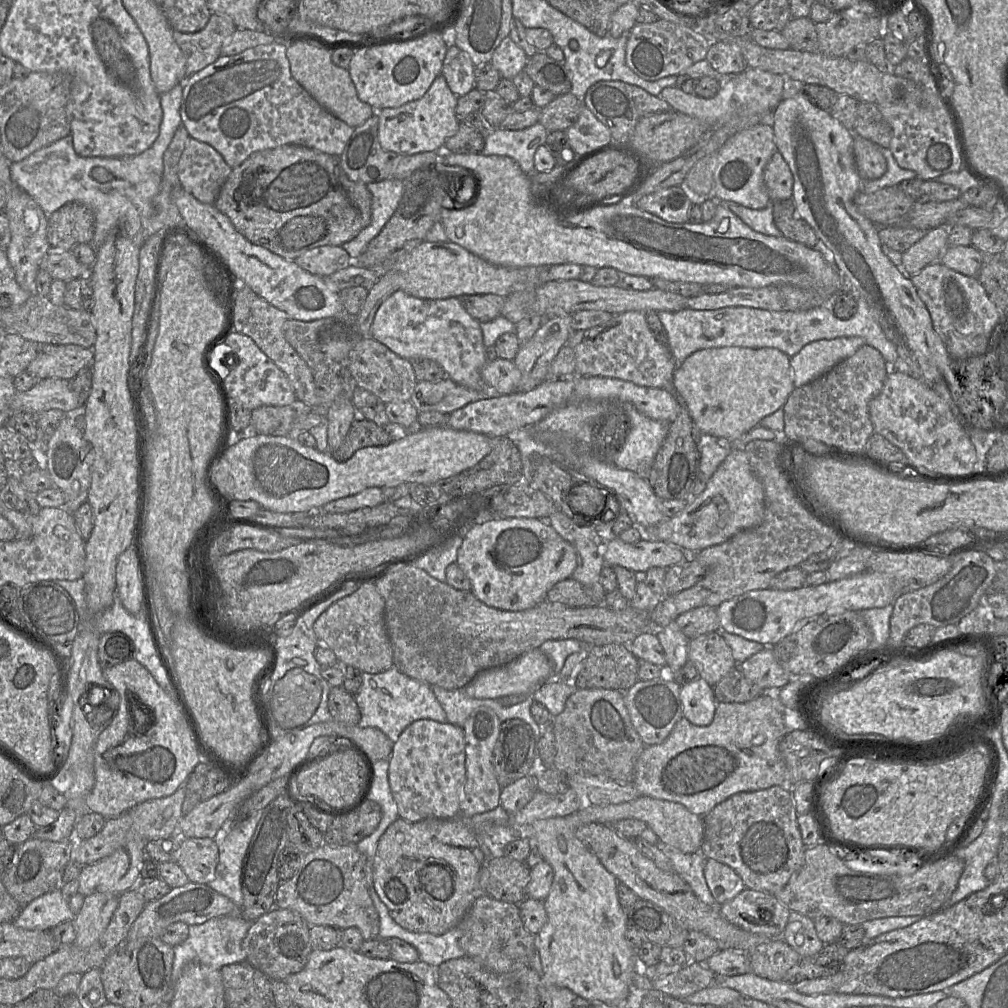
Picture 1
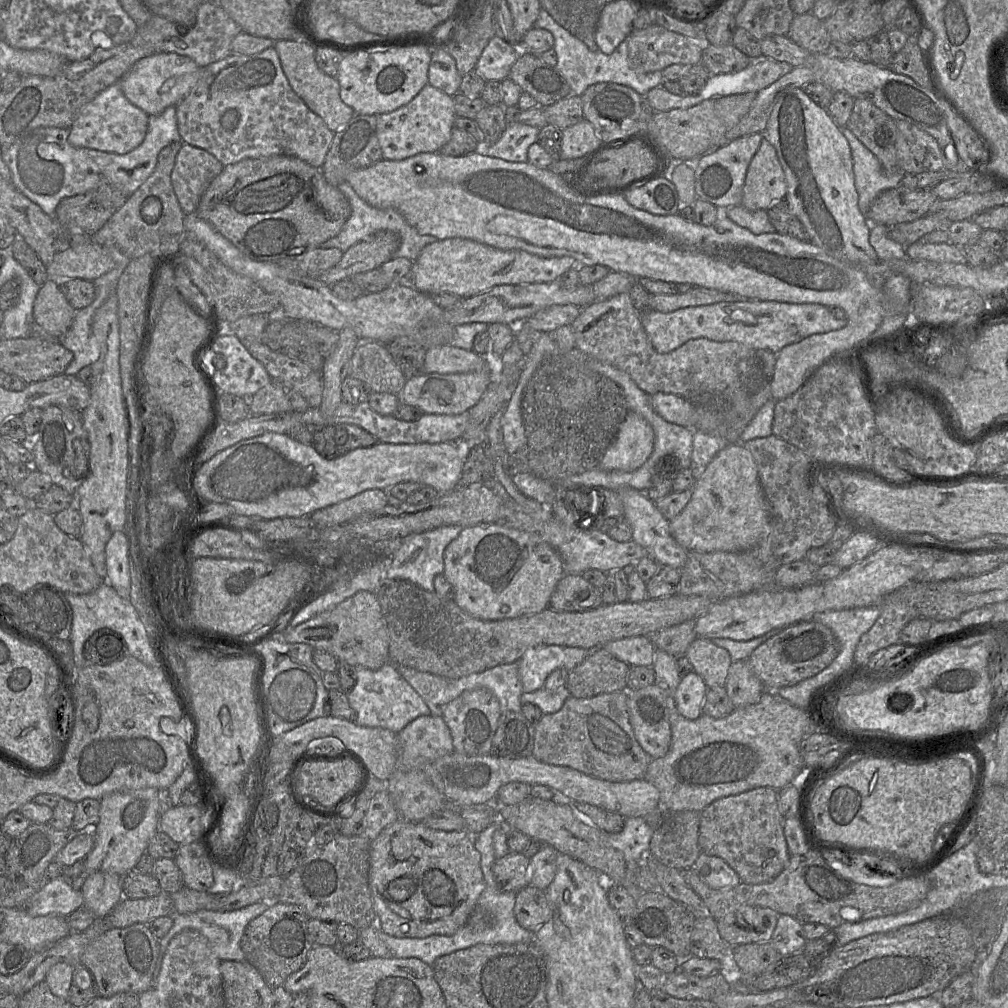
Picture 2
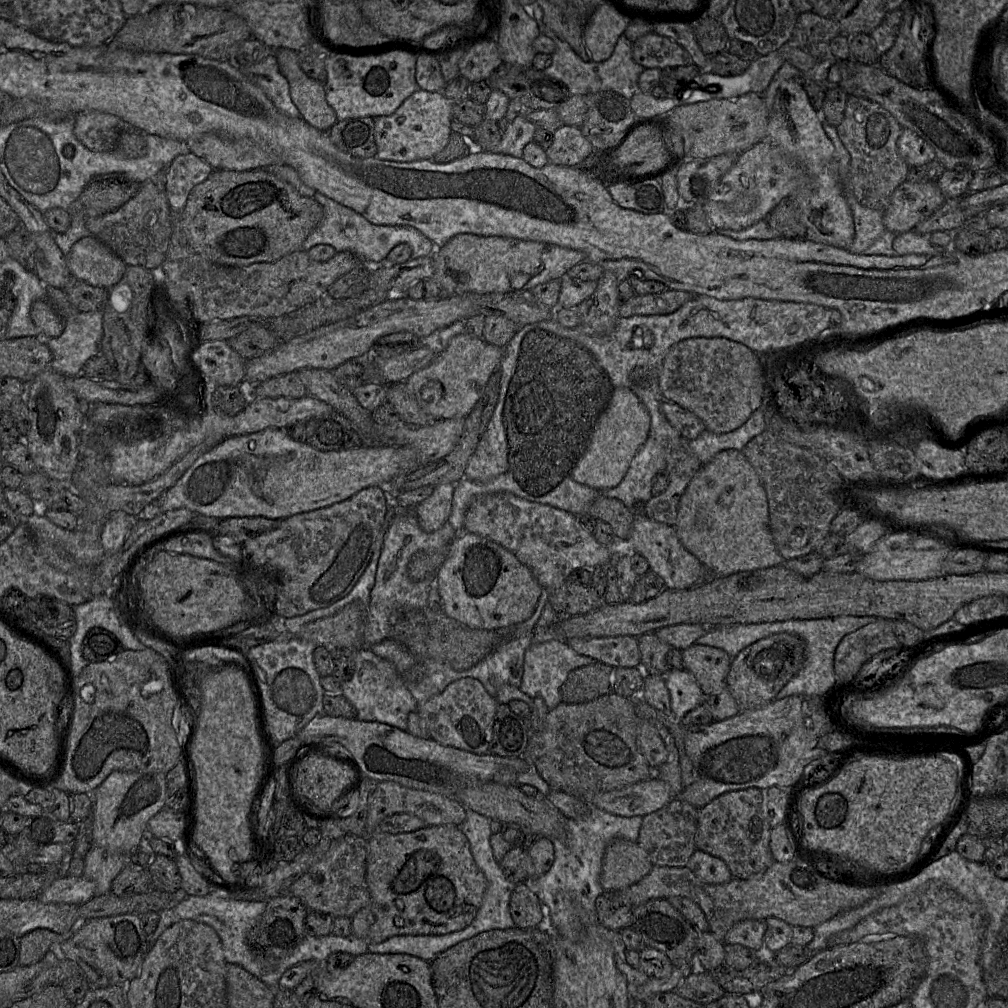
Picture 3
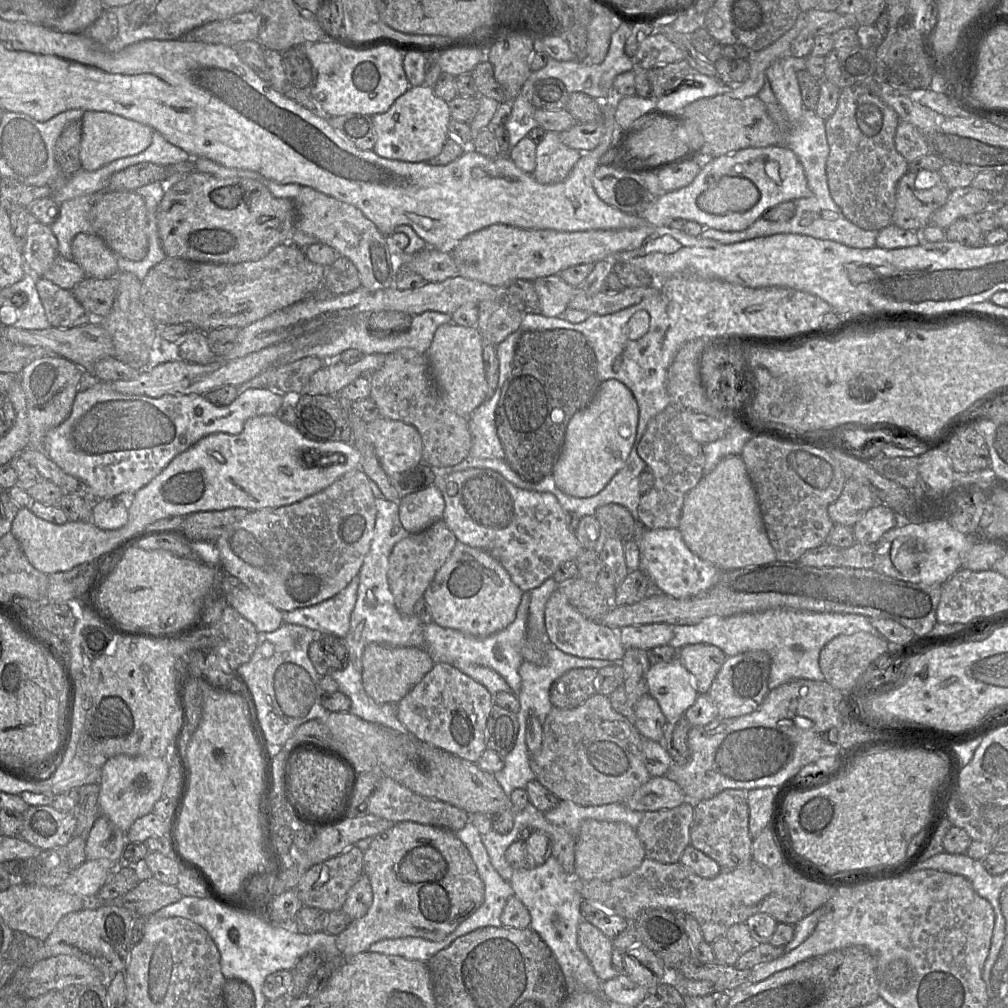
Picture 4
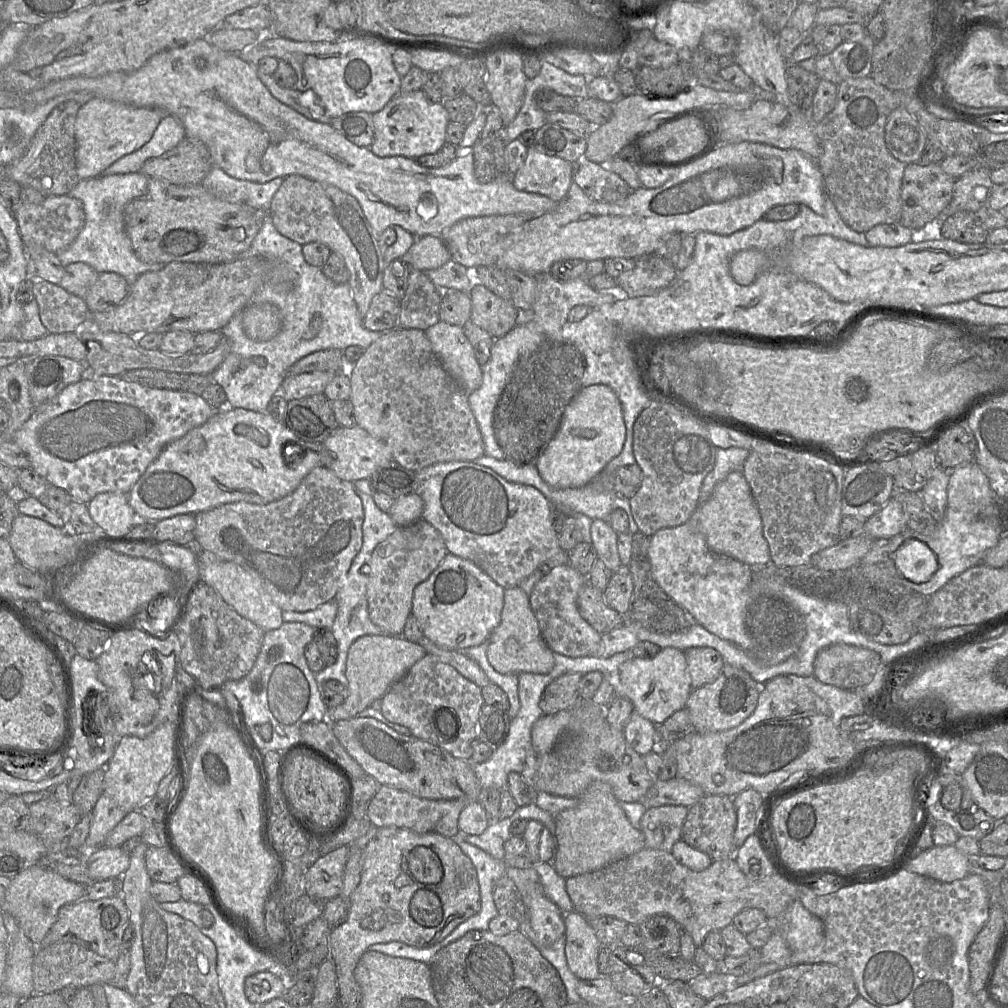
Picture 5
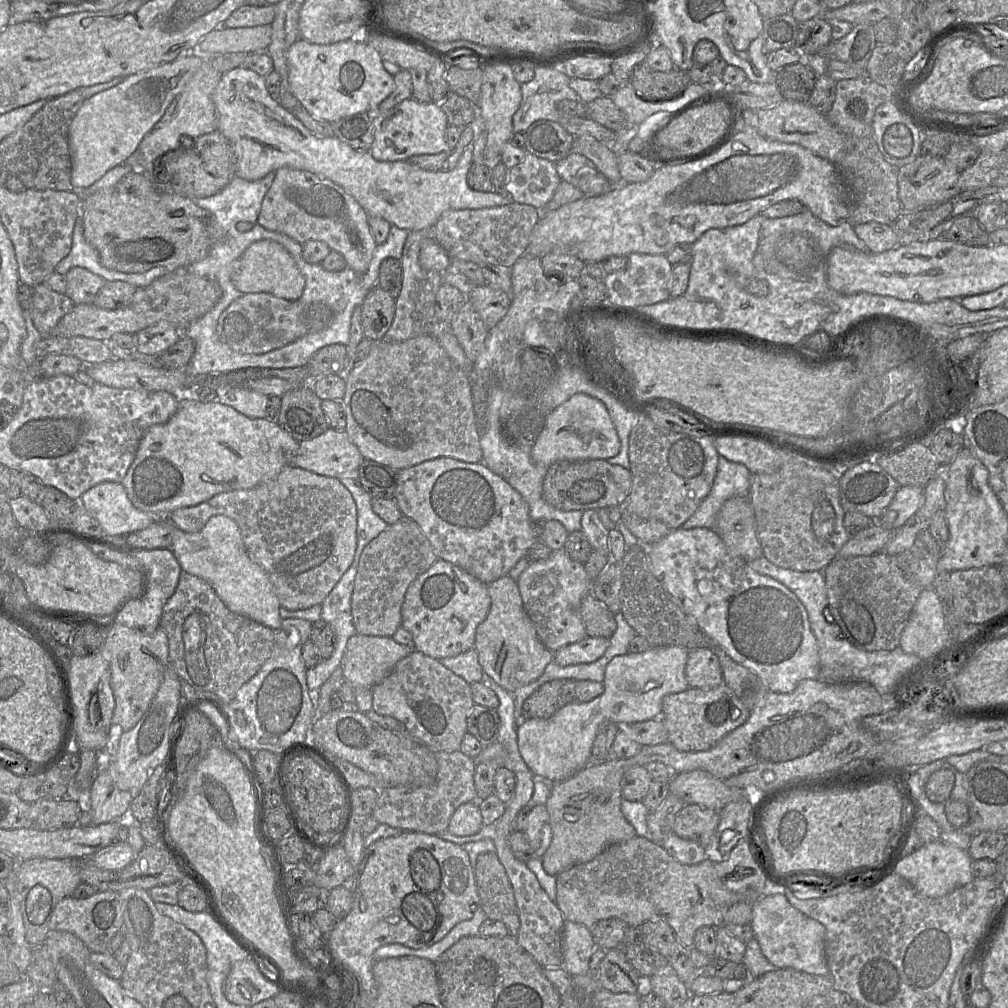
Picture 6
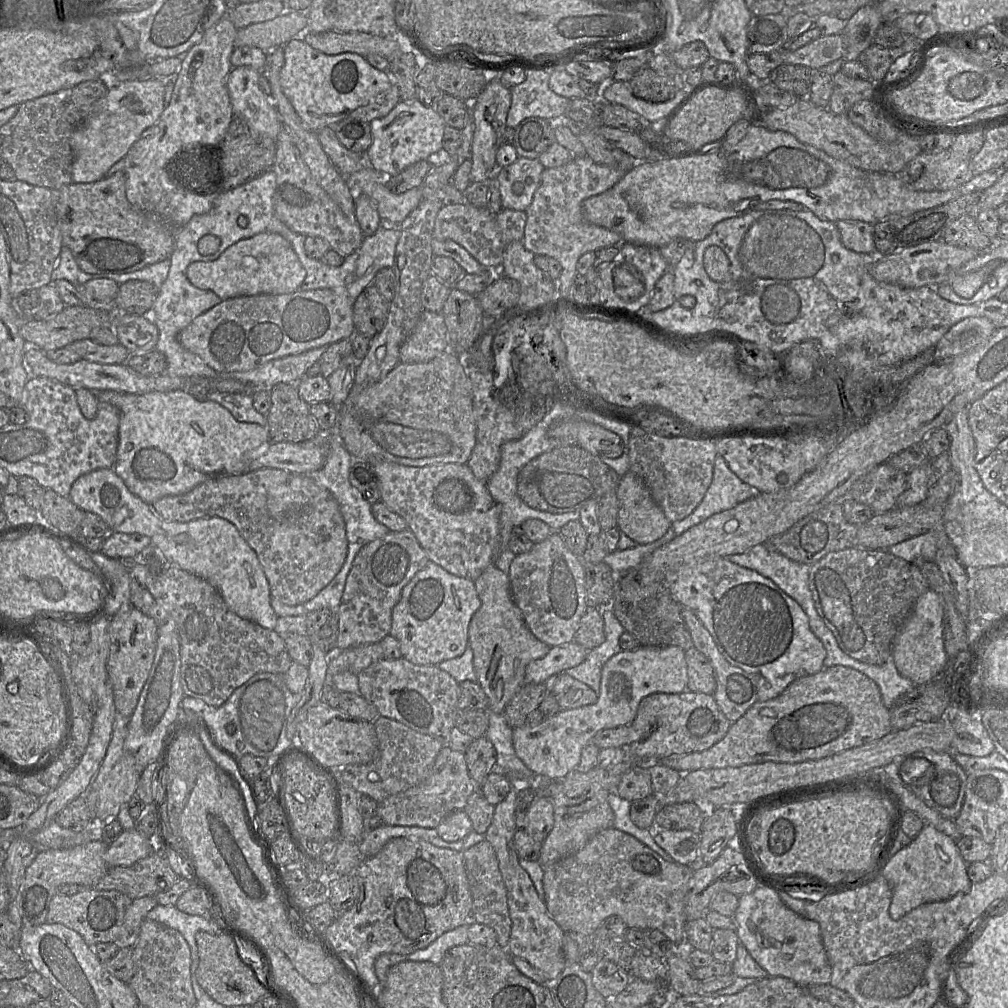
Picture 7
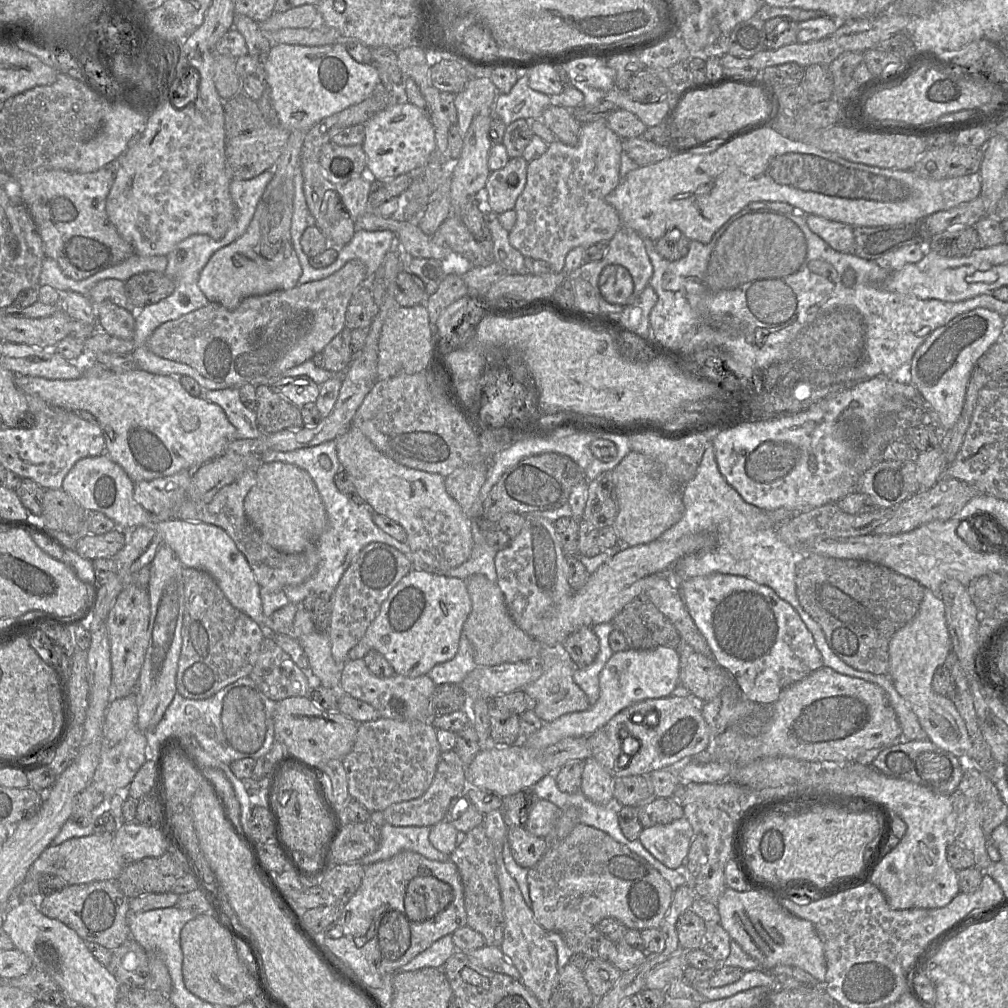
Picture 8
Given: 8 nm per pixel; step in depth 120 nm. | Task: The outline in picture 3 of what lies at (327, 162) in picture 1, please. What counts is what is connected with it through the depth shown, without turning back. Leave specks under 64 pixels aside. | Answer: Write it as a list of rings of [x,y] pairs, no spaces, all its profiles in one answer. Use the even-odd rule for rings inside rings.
[[[263,168],[247,171],[214,169],[207,179],[193,187],[179,213],[181,228],[193,250],[216,264],[226,266],[275,262],[302,249],[304,240],[322,218],[322,206],[314,198],[301,195],[291,184]]]

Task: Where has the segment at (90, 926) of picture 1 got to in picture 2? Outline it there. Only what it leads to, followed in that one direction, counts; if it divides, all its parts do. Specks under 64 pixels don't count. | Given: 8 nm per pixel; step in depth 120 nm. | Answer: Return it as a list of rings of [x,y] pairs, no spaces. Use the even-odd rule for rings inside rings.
[[[107,872],[87,875],[81,889],[83,906],[96,918],[108,915],[122,900],[121,880],[121,876]]]

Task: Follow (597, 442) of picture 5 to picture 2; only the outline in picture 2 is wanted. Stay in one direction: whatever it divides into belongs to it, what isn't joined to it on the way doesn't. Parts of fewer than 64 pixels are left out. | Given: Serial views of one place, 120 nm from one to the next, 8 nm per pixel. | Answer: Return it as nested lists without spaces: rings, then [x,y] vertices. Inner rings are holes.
[[[629,411],[598,468],[605,471],[634,471],[648,459],[653,445],[652,426],[639,414]]]

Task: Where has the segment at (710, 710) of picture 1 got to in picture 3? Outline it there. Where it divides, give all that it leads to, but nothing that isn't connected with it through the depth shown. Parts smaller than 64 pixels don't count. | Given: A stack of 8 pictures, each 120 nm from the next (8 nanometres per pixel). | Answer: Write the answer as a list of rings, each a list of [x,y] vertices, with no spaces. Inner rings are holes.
[[[670,669],[665,674],[673,715],[681,719],[704,702],[704,695],[694,675],[687,669]]]

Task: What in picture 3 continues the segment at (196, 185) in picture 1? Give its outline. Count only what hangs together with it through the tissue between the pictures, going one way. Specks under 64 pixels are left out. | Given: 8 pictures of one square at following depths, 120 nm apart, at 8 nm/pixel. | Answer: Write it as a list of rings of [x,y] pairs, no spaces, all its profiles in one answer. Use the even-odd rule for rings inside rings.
[[[192,152],[178,155],[166,169],[166,193],[173,214],[179,214],[197,184],[203,182],[214,169]]]

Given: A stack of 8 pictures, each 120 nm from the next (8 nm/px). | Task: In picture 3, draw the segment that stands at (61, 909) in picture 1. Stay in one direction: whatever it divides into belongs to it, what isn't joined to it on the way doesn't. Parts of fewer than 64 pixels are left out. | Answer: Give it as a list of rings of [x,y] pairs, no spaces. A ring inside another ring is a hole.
[[[61,875],[37,898],[45,903],[65,903],[80,906],[95,896],[96,885],[84,876]]]

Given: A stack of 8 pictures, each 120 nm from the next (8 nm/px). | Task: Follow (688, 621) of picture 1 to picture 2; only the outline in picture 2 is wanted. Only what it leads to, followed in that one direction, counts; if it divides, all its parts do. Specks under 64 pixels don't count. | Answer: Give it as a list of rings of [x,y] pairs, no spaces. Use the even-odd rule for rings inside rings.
[[[687,620],[667,627],[649,637],[656,650],[665,651],[678,658],[681,655],[685,655],[688,646],[697,638],[695,620]]]

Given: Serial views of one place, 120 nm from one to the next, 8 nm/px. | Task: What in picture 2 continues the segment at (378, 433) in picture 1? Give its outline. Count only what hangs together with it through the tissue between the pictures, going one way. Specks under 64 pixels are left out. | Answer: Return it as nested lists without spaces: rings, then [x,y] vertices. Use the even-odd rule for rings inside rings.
[[[344,423],[312,428],[312,446],[324,458],[335,459],[357,448],[373,446],[377,439],[364,429]]]

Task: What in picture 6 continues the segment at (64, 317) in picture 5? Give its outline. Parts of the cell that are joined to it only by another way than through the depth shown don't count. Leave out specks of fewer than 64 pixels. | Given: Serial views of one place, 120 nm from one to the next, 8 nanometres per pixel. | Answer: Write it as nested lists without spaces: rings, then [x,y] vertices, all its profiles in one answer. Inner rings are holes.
[[[44,283],[33,287],[31,318],[34,326],[43,336],[51,336],[59,320],[73,307],[73,301],[66,295],[51,290]]]

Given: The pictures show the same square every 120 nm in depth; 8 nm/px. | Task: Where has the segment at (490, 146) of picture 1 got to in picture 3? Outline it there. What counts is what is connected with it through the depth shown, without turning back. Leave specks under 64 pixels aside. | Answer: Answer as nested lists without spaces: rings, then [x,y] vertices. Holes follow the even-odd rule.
[[[525,113],[518,115],[503,133],[502,140],[495,152],[522,158],[523,149],[529,142],[533,141],[536,128],[533,123],[527,120]]]

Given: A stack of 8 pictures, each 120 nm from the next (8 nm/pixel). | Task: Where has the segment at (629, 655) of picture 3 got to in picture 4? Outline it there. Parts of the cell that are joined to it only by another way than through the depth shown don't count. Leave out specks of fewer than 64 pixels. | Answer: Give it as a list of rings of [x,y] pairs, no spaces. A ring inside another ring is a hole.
[[[560,586],[553,592],[546,604],[545,627],[551,644],[562,652],[579,658],[621,663],[627,650],[621,642],[620,629],[613,629],[584,617],[569,603]]]

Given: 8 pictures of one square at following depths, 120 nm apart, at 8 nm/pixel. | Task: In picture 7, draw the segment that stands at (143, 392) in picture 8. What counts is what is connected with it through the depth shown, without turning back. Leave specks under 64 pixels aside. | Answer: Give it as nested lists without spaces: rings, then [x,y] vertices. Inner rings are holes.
[[[186,389],[145,394],[103,390],[96,396],[120,412],[113,469],[129,490],[148,504],[164,496],[185,494],[211,479],[248,473],[250,462],[270,443],[267,427],[239,422],[219,403],[199,401]]]

